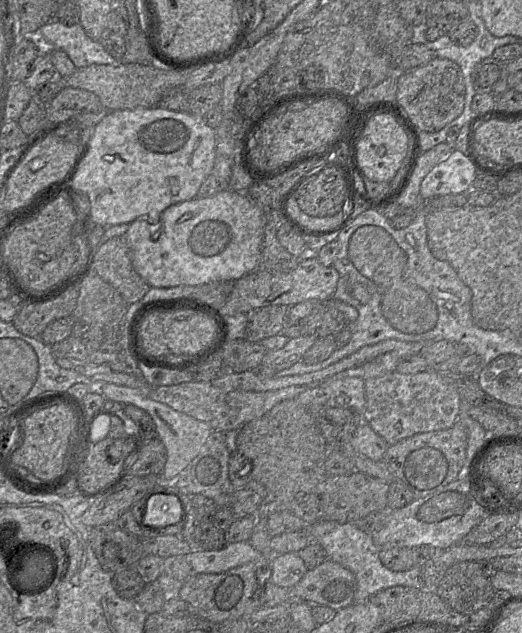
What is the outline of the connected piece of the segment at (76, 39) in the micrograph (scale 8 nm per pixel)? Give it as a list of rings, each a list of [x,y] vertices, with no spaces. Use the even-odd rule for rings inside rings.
[[[53,18],[38,29],[38,38],[45,48],[65,52],[76,69],[92,64],[119,64],[104,50],[99,40],[87,36],[80,23],[65,25]]]

